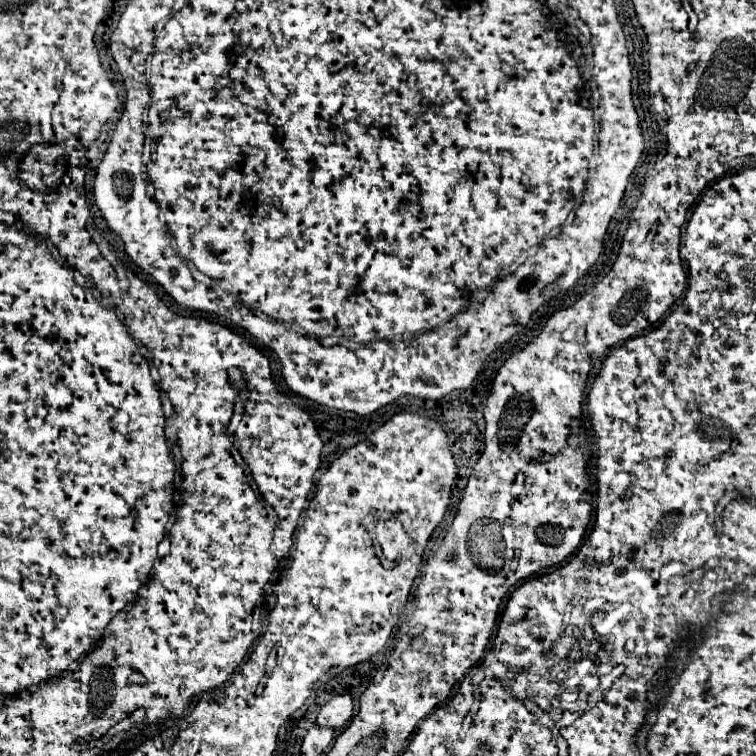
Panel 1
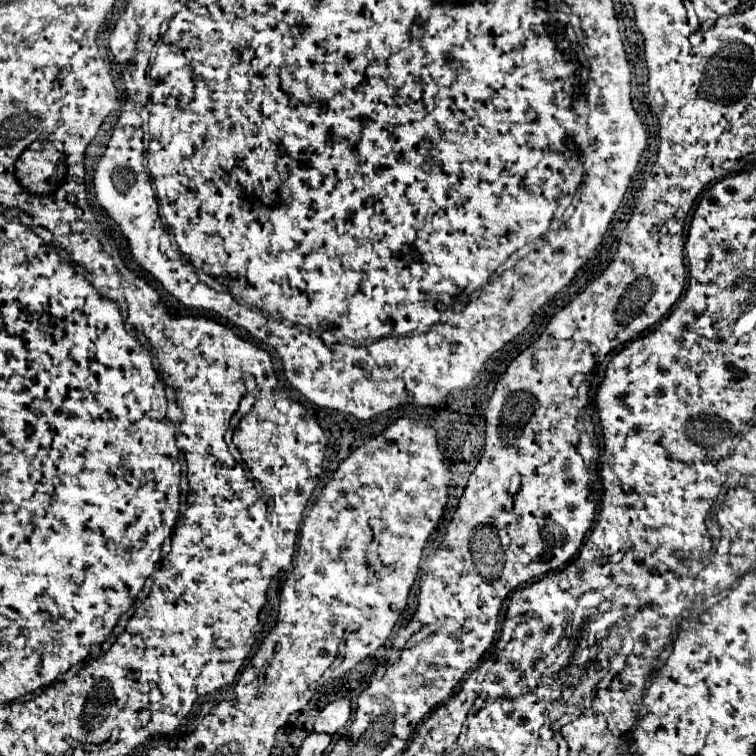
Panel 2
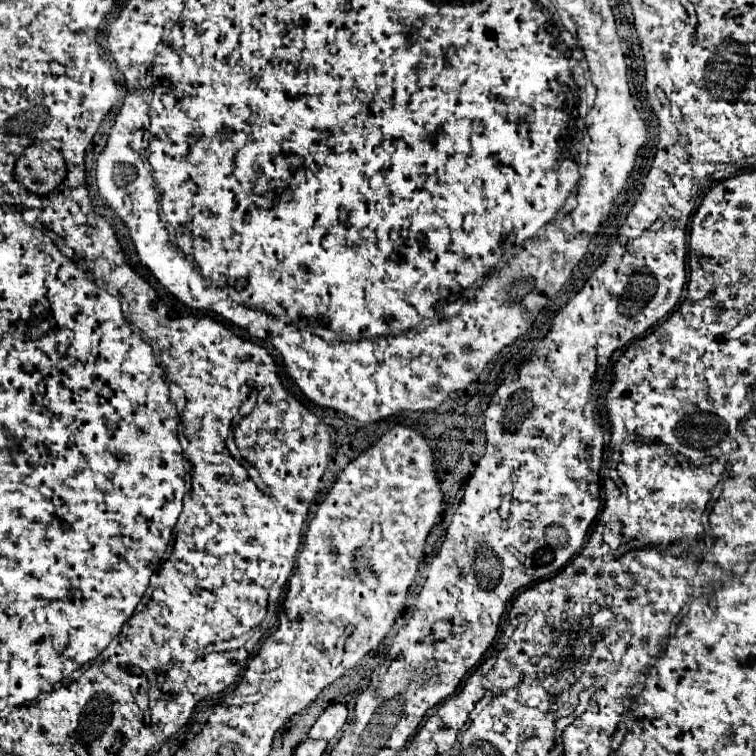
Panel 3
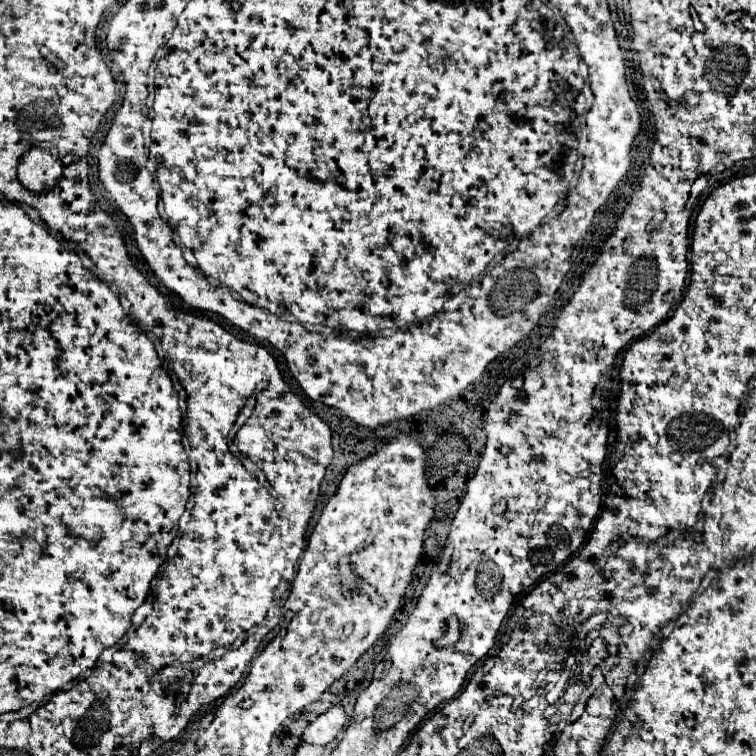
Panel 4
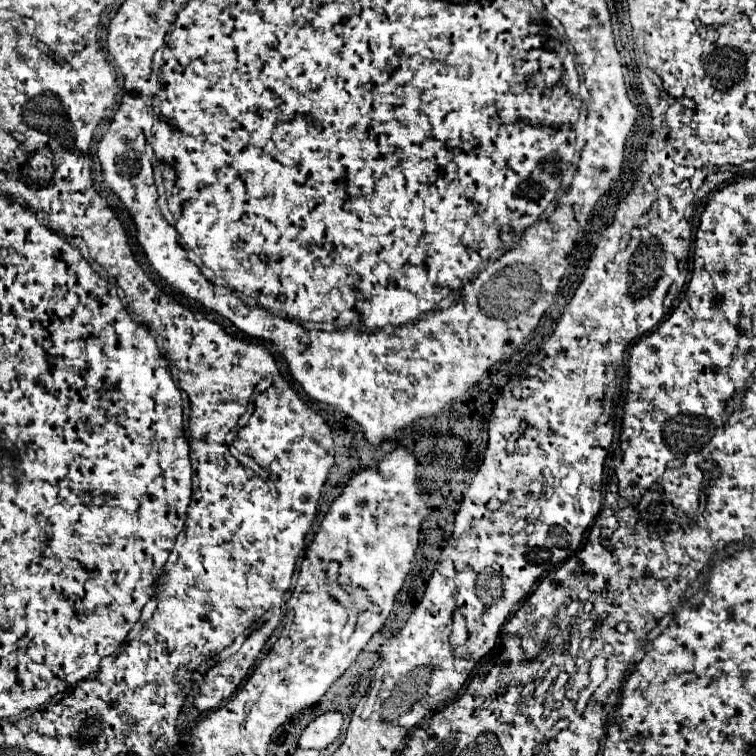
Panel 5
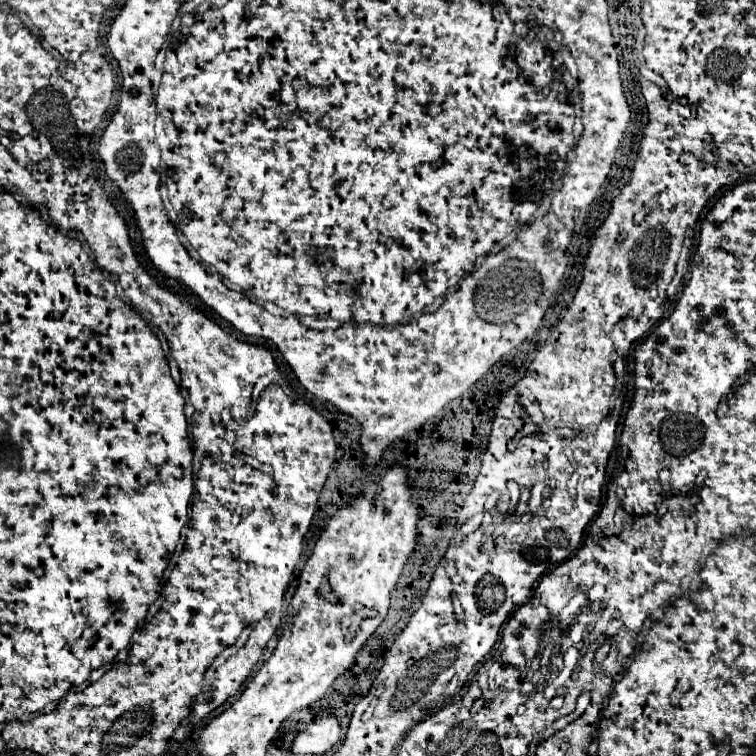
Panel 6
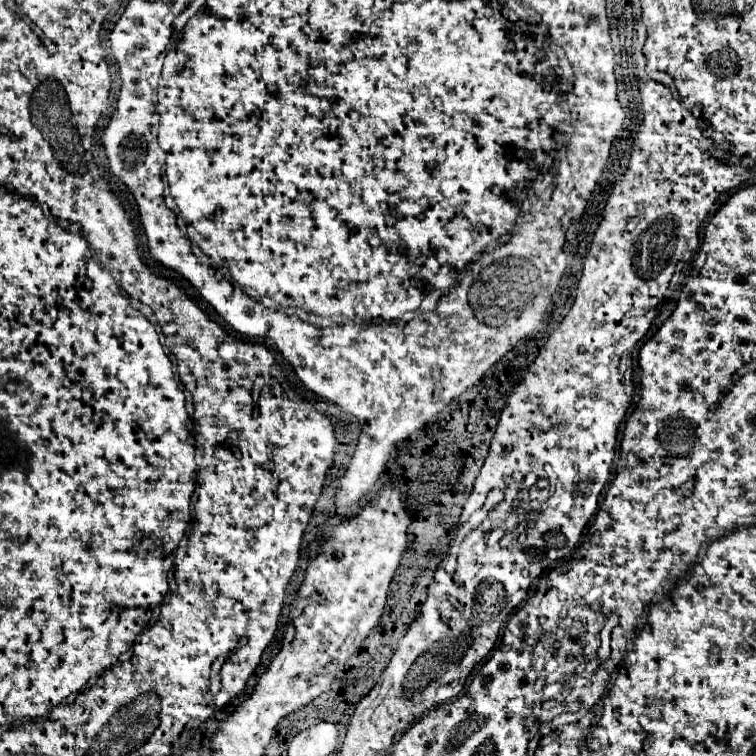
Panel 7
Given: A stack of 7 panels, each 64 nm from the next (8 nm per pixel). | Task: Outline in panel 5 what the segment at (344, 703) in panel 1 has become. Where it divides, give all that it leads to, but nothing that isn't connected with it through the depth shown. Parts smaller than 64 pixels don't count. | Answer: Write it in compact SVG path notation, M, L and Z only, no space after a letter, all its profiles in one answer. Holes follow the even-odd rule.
M336 710L326 712L322 716L318 716L314 722L310 722L298 744L300 748L316 748L316 750L324 750L326 746L330 746L342 732L342 724L344 724L344 716Z

